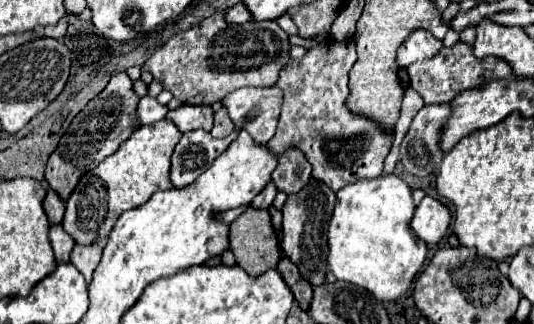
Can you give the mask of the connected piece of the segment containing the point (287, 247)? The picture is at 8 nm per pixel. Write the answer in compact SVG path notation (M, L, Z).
M311 179L311 183L297 195L289 195L287 203L283 207L281 251L291 263L297 265L301 277L305 277L305 281L309 281L311 287L327 283L325 281L325 275L329 271L329 267L327 267L327 253L329 253L327 225L331 221L333 207L335 207L335 193L327 185L323 185L315 179Z

